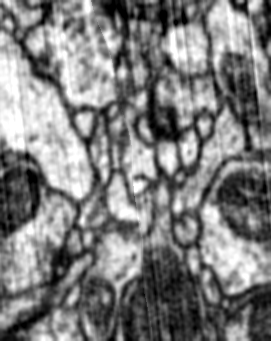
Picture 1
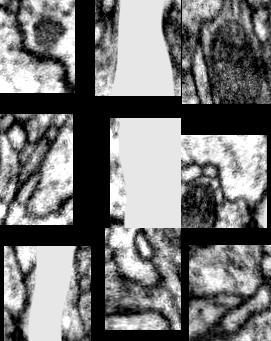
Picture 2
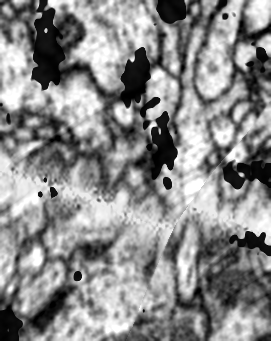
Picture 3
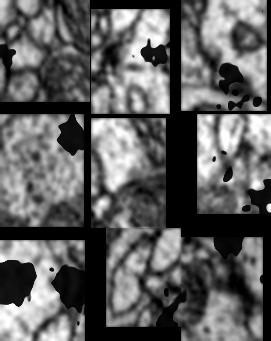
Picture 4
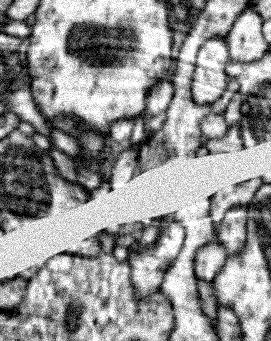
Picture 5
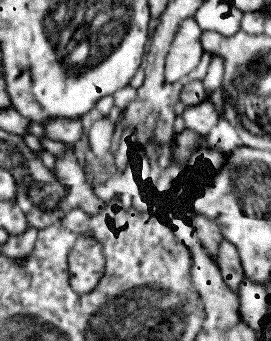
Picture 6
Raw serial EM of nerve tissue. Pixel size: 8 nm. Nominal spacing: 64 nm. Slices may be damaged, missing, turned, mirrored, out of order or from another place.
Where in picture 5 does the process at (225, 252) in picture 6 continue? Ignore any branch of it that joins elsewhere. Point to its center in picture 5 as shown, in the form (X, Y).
(228, 327)

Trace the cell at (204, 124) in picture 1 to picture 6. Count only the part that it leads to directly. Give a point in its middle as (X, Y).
(216, 73)

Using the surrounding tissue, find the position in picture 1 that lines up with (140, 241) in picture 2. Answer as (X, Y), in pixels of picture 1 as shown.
(140, 130)

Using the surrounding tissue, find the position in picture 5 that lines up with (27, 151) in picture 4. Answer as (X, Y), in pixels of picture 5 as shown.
(63, 302)

